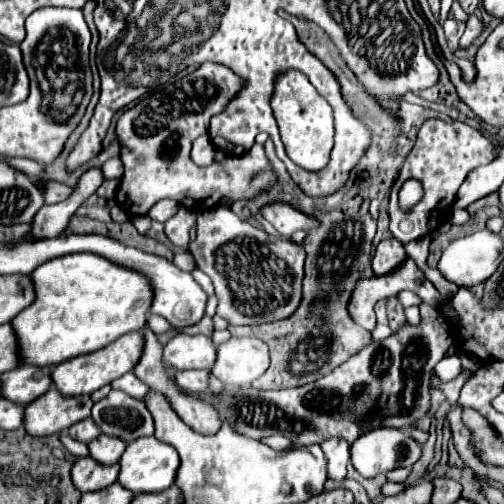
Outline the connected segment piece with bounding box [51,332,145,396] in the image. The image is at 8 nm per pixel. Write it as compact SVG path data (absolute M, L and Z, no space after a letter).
M131 332L125 334L121 338L117 338L115 342L111 342L109 346L91 352L91 354L83 354L83 356L75 356L69 358L65 362L61 362L59 366L55 366L51 378L53 384L67 396L79 396L79 394L93 394L95 390L99 390L105 384L111 384L115 378L127 374L129 370L135 368L135 362L139 362L141 354L143 354L143 346L145 346L145 338L143 332Z

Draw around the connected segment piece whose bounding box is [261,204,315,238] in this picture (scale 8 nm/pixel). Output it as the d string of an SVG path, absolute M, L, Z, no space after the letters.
M279 204L279 206L267 206L261 210L261 214L281 232L281 236L289 238L293 232L297 230L309 230L311 226L315 226L315 222L301 214L299 210L291 208L291 206L285 206L285 204Z

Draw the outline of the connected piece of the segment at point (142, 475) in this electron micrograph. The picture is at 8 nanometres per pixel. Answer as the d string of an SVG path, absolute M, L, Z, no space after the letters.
M147 436L147 438L137 438L135 442L131 442L127 446L127 450L123 452L119 464L121 464L119 482L125 488L129 488L137 494L163 492L175 484L175 476L177 476L177 468L179 468L179 454L171 444L165 444L165 442L157 440L155 436Z

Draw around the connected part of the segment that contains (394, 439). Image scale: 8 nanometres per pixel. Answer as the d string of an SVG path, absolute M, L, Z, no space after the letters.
M399 428L369 430L351 444L351 464L365 478L399 466L411 468L419 458L421 444L407 430Z

